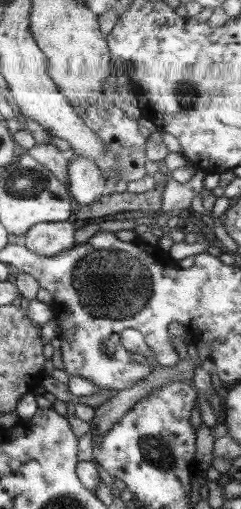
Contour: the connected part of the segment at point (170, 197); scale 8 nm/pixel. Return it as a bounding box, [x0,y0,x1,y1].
[157,160,206,213]

